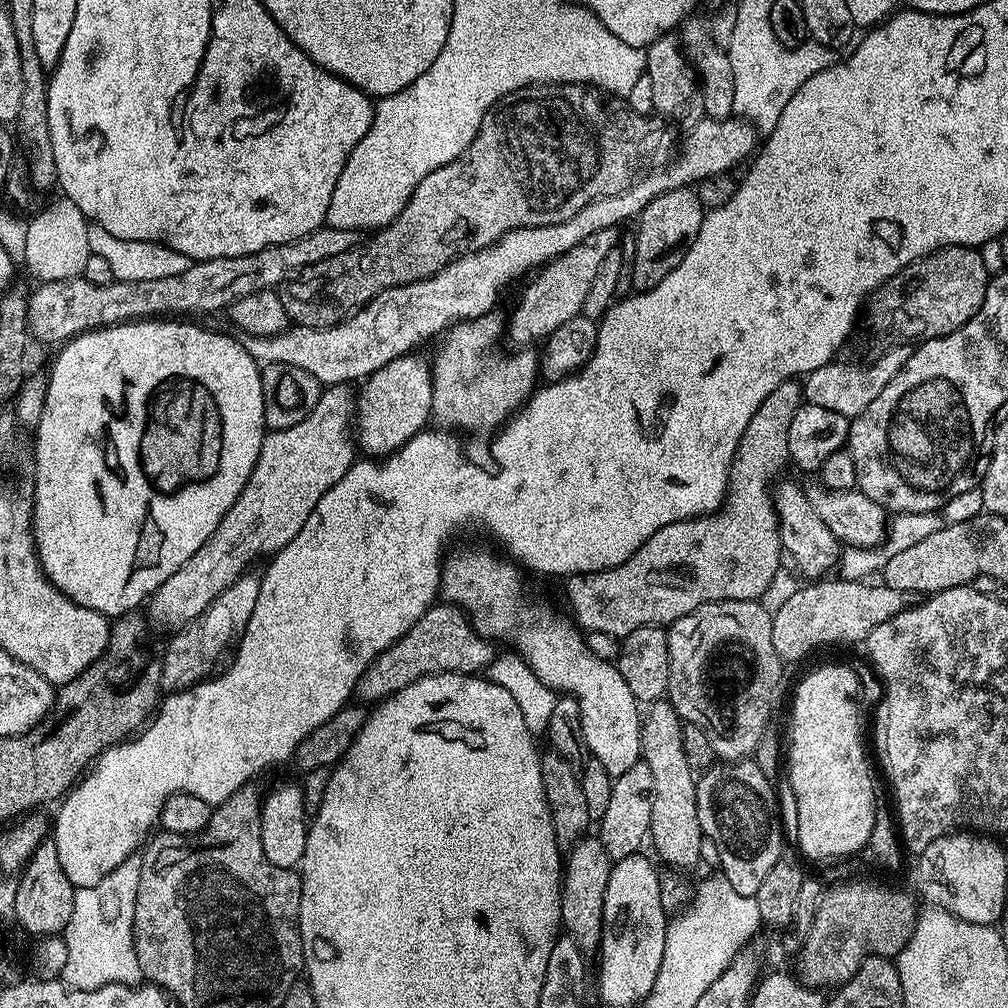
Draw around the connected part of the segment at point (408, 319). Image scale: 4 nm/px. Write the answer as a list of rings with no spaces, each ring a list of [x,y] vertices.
[[[704,116],[693,126],[684,145],[681,148],[679,145],[675,158],[641,175],[626,190],[613,196],[591,200],[586,206],[582,206],[582,210],[578,210],[578,214],[574,214],[574,218],[546,226],[515,228],[489,248],[478,248],[457,256],[441,272],[427,276],[425,280],[415,280],[412,284],[396,284],[393,288],[382,290],[382,294],[374,297],[369,304],[355,309],[346,322],[332,324],[328,328],[289,326],[283,332],[248,336],[248,353],[261,366],[298,366],[298,370],[314,374],[321,386],[348,384],[352,380],[363,381],[382,370],[386,362],[394,362],[394,358],[409,355],[415,349],[412,348],[415,344],[420,344],[431,336],[439,337],[445,329],[459,321],[472,320],[491,313],[496,295],[511,280],[518,276],[527,277],[533,270],[543,268],[548,261],[557,260],[574,246],[583,244],[590,234],[596,234],[598,230],[616,228],[623,220],[635,221],[640,211],[654,198],[658,198],[658,194],[695,186],[707,176],[731,173],[735,164],[743,165],[757,148],[758,133],[749,120],[715,120]]]

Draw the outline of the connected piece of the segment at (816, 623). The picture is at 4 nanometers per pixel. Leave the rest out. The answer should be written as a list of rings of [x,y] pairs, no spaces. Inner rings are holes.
[[[820,578],[817,584],[808,584],[797,592],[792,592],[780,604],[780,609],[775,609],[772,618],[772,633],[774,634],[774,650],[778,650],[781,660],[791,662],[800,660],[807,652],[820,648],[823,644],[856,644],[867,641],[868,635],[874,626],[882,626],[886,618],[894,618],[903,608],[917,603],[918,596],[915,592],[890,590],[882,582],[865,582],[864,580],[847,580],[836,578]]]

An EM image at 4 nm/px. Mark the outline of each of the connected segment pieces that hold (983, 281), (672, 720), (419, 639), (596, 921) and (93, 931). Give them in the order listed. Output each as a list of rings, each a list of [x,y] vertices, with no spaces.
[[[946,246],[934,250],[930,254],[926,254],[922,258],[918,258],[914,262],[910,262],[898,274],[894,274],[881,288],[876,289],[872,293],[870,299],[866,304],[866,316],[868,312],[868,340],[872,344],[884,344],[880,346],[895,346],[898,344],[912,344],[913,342],[923,342],[926,340],[933,340],[936,336],[945,336],[954,330],[958,330],[966,322],[970,322],[970,318],[974,318],[974,314],[978,314],[978,310],[982,306],[982,302],[986,298],[986,290],[988,289],[988,282],[990,274],[986,270],[986,265],[982,262],[982,254],[979,248],[967,248],[966,246]]]
[[[661,698],[647,709],[640,730],[640,751],[643,763],[650,766],[654,774],[652,791],[652,813],[650,814],[650,844],[665,861],[667,867],[689,870],[700,860],[700,847],[706,844],[704,831],[698,822],[696,801],[697,773],[684,749],[684,724],[674,706]]]
[[[437,602],[426,610],[426,614],[422,614],[422,618],[418,618],[418,622],[414,622],[414,626],[410,626],[410,630],[406,630],[406,634],[402,634],[402,638],[398,638],[389,648],[382,650],[382,654],[378,654],[378,658],[374,658],[374,662],[366,666],[362,678],[358,678],[356,683],[355,699],[365,700],[365,702],[360,702],[368,706],[375,705],[398,690],[408,689],[410,682],[423,676],[433,676],[435,672],[483,673],[498,655],[497,649],[492,649],[492,645],[494,645],[493,641],[481,635],[479,630],[472,625],[464,609],[451,602]]]
[[[585,836],[567,853],[562,864],[560,885],[560,922],[563,931],[578,942],[581,952],[595,953],[600,946],[600,931],[604,929],[604,899],[606,882],[612,873],[610,860],[599,837]]]
[[[133,854],[122,861],[102,882],[77,888],[74,894],[74,914],[62,933],[66,942],[66,966],[63,979],[69,988],[101,988],[107,984],[141,983],[138,954],[134,950],[134,902],[140,885],[140,856]]]

